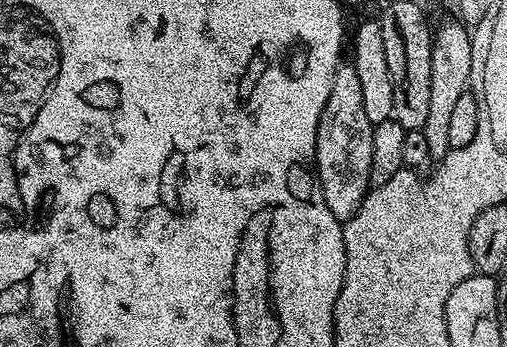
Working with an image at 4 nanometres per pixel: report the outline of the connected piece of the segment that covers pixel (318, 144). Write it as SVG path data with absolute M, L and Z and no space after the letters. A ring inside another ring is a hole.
M351 63L338 64L335 79L331 83L331 95L327 95L327 107L319 115L319 127L315 139L315 172L321 183L323 199L331 207L331 215L342 223L352 219L359 211L365 194L369 192L371 171L371 119L363 108L363 90L359 75Z

